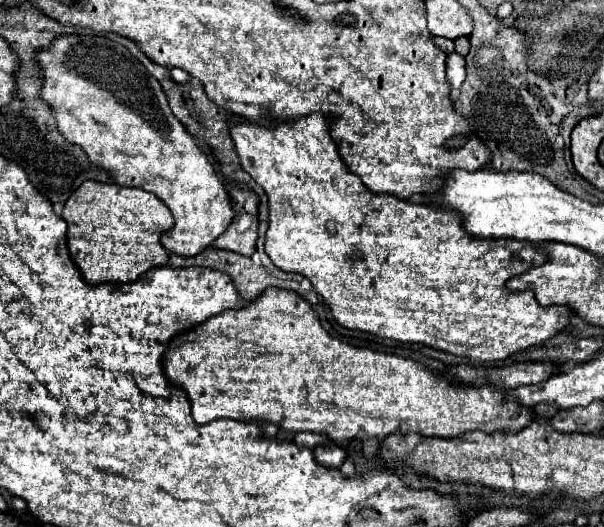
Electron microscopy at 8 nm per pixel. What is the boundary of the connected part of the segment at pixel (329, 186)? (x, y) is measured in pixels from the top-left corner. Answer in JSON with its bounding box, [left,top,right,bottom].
[231,112,571,362]

